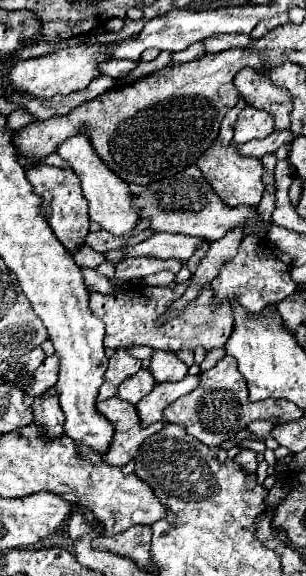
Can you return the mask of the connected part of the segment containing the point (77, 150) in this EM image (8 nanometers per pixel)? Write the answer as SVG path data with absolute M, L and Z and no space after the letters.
M76 134L68 140L64 140L56 148L56 154L66 162L68 160L74 162L72 170L78 174L78 178L82 182L82 192L88 200L90 220L98 222L104 230L108 230L114 236L124 236L124 234L132 232L138 222L138 210L132 206L132 192L128 190L128 184L124 180L120 180L112 170L108 170L108 166L100 160L88 134Z

